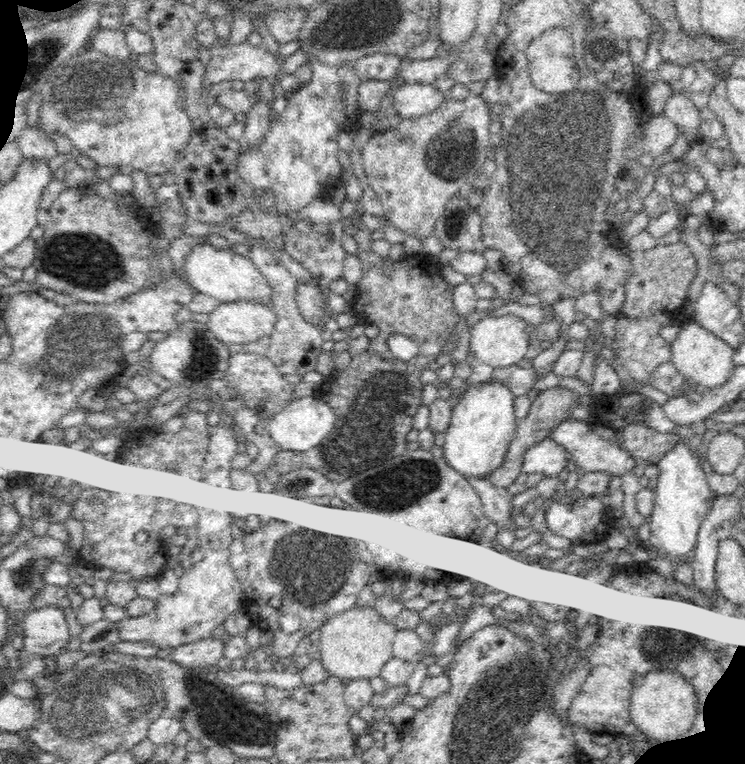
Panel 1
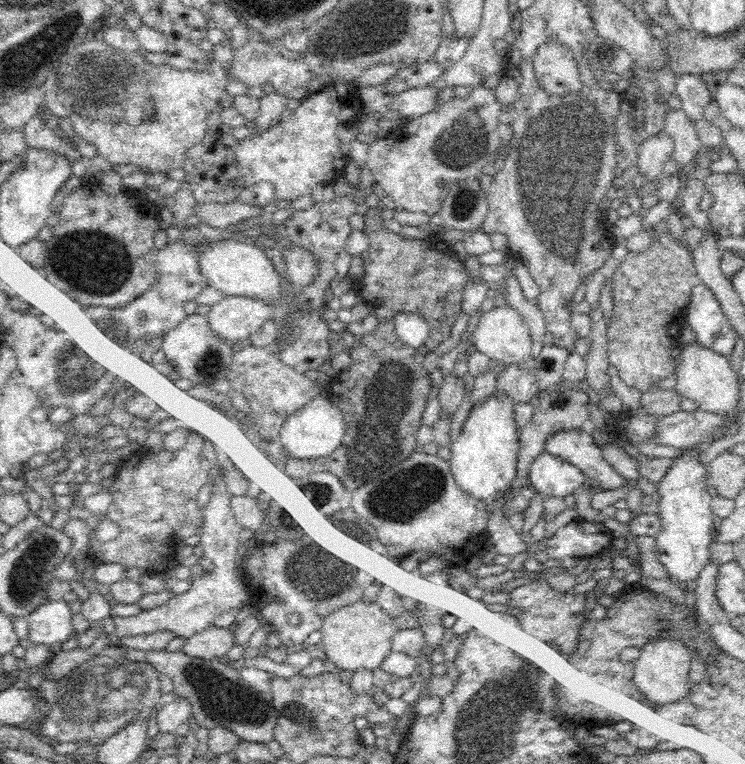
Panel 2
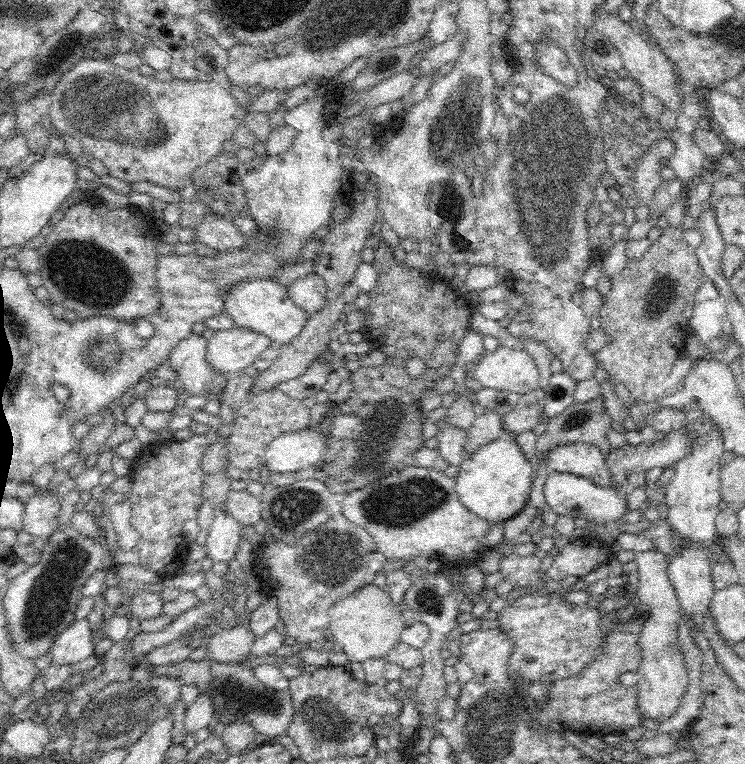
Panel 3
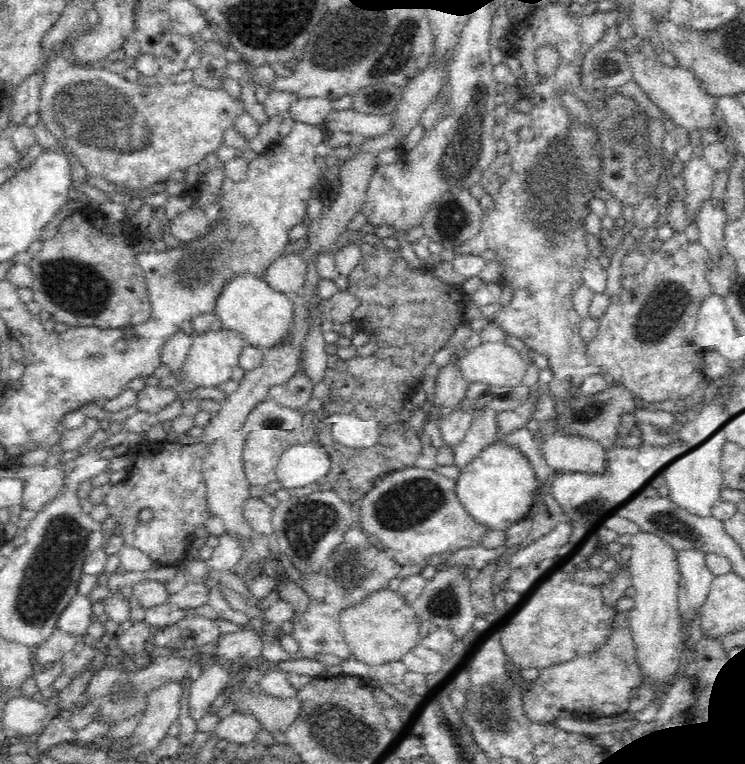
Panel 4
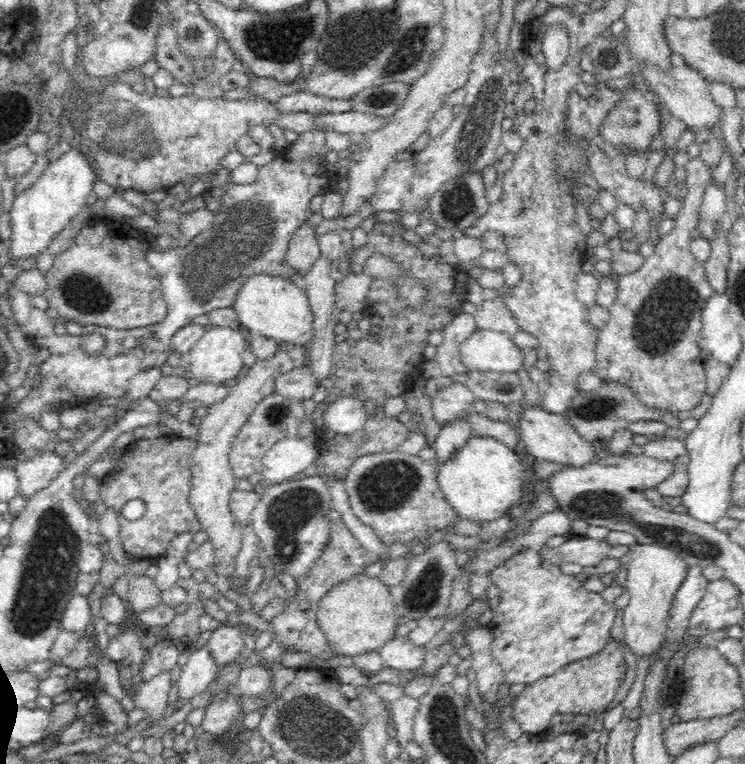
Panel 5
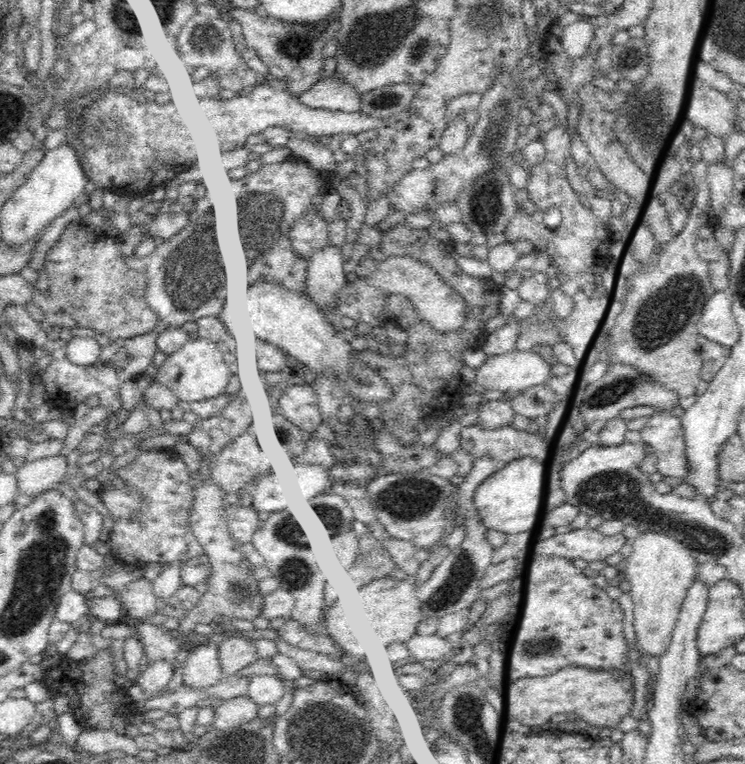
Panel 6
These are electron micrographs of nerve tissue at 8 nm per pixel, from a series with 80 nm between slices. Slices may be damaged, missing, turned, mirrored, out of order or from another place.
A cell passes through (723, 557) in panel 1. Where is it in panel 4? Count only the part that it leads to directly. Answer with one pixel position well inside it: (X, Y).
(731, 607)

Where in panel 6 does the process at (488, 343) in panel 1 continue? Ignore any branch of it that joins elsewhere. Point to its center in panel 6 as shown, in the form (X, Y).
(513, 372)

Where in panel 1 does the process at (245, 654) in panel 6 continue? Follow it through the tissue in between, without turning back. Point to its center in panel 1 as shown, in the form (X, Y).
(203, 655)

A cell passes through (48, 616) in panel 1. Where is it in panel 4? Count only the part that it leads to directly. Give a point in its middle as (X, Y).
(78, 617)

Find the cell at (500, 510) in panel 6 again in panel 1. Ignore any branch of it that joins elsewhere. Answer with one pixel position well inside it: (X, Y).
(483, 426)

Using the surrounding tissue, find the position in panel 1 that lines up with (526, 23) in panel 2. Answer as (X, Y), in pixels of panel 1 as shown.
(524, 22)

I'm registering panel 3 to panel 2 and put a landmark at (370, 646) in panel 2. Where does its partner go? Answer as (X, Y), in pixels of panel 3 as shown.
(378, 637)

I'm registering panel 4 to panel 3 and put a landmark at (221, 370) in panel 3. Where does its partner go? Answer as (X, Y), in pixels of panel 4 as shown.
(207, 369)

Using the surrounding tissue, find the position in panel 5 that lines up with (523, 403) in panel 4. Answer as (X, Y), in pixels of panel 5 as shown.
(508, 390)

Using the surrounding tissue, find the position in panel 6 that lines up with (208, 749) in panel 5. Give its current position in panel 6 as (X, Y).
(209, 751)

